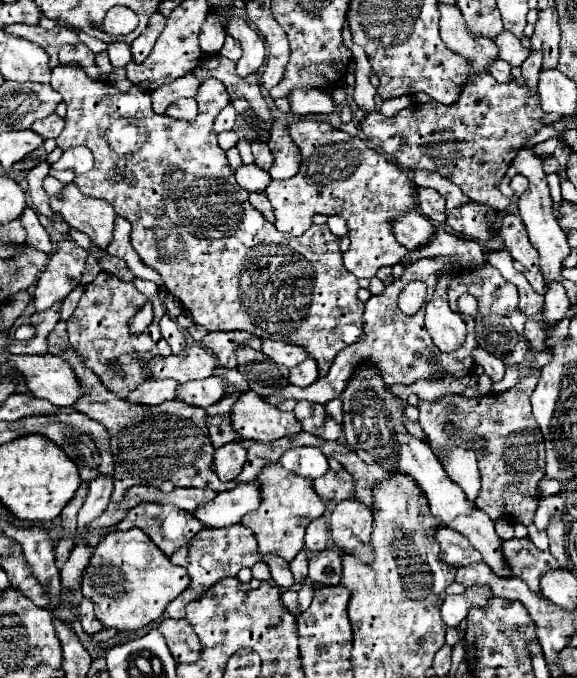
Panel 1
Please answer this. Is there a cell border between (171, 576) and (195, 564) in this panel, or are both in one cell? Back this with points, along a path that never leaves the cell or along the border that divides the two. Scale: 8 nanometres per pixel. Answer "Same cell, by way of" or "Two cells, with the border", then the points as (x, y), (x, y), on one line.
Two cells, with the border (166, 612), (166, 607), (178, 595), (181, 595), (182, 591), (185, 591), (190, 586), (191, 581), (186, 568), (174, 565), (170, 558)

